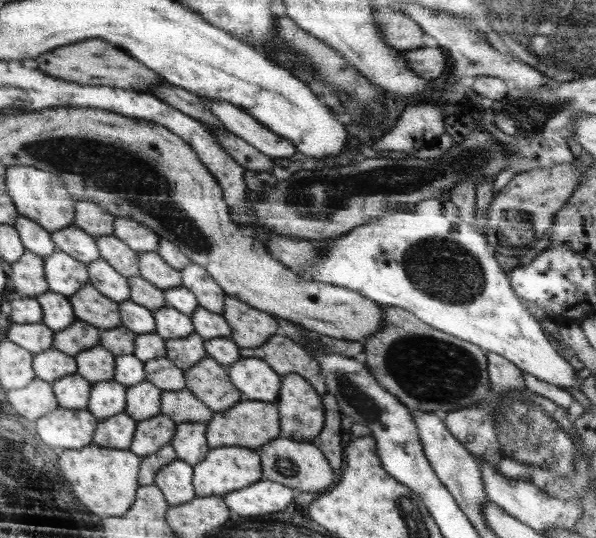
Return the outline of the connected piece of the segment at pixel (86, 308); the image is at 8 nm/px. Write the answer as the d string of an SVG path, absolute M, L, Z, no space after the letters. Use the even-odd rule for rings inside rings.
M90 283L69 296L69 299L78 320L101 330L119 328L123 325L120 321L120 304L112 298L105 297L105 294Z

